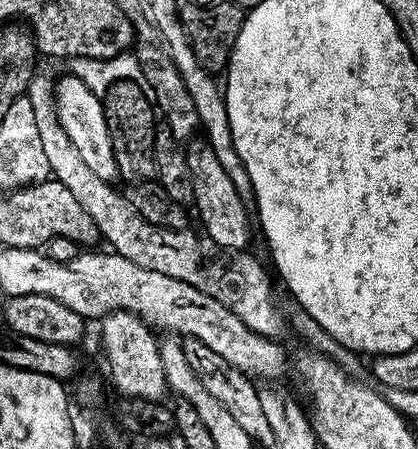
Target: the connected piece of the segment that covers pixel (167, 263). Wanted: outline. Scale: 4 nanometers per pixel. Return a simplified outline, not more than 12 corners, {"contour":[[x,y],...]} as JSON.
{"contour":[[53,79],[26,96],[51,177],[115,253],[214,296],[283,339],[272,280],[248,252],[142,220],[78,156]]}

